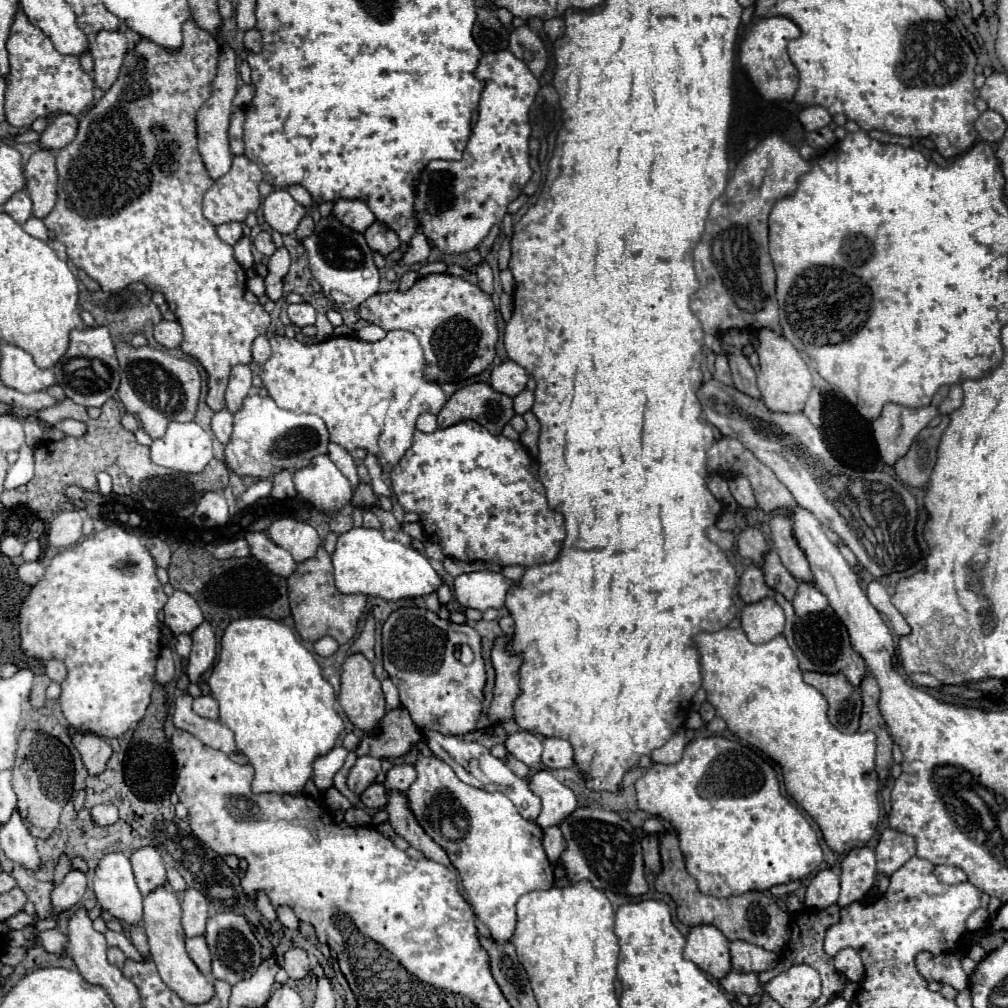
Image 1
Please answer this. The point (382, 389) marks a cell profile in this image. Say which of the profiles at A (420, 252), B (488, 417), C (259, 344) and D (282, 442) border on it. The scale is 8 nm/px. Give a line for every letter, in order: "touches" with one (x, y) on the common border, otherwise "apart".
A: apart
B: touches (442, 407)
C: touches (270, 352)
D: touches (300, 413)

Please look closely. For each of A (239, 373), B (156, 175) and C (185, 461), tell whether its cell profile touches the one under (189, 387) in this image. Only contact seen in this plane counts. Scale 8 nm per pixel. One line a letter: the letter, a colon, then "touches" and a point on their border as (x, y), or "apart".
A: apart
B: touches (190, 359)
C: touches (175, 421)

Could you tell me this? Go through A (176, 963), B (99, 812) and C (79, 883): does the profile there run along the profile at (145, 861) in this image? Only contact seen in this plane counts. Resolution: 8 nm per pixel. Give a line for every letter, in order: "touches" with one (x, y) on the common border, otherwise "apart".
A: touches (151, 892)
B: apart
C: apart

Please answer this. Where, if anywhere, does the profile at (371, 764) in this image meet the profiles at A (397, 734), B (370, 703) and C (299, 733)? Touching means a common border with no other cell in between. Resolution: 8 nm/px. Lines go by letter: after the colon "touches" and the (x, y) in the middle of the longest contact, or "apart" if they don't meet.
A: touches (370, 755)
B: apart
C: apart

